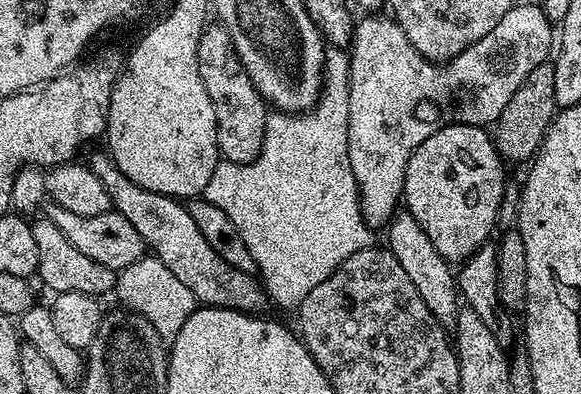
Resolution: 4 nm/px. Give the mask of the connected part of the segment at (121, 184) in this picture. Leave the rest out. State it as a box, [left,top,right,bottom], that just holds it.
[87,153,270,314]

